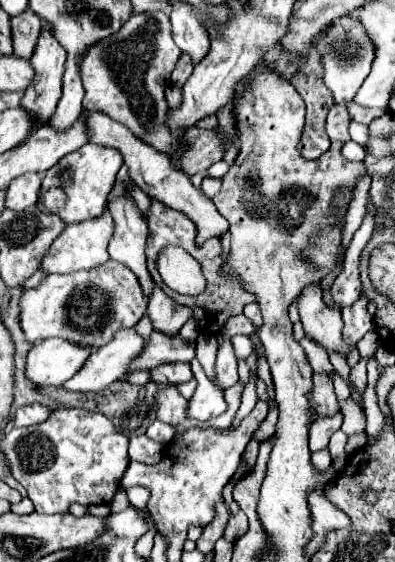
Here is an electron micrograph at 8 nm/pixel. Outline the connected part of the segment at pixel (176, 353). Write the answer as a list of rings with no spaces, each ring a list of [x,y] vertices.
[[[152,332],[142,354],[130,364],[128,372],[148,370],[166,362],[192,362],[194,360],[194,342],[184,342],[180,334],[160,334]]]

